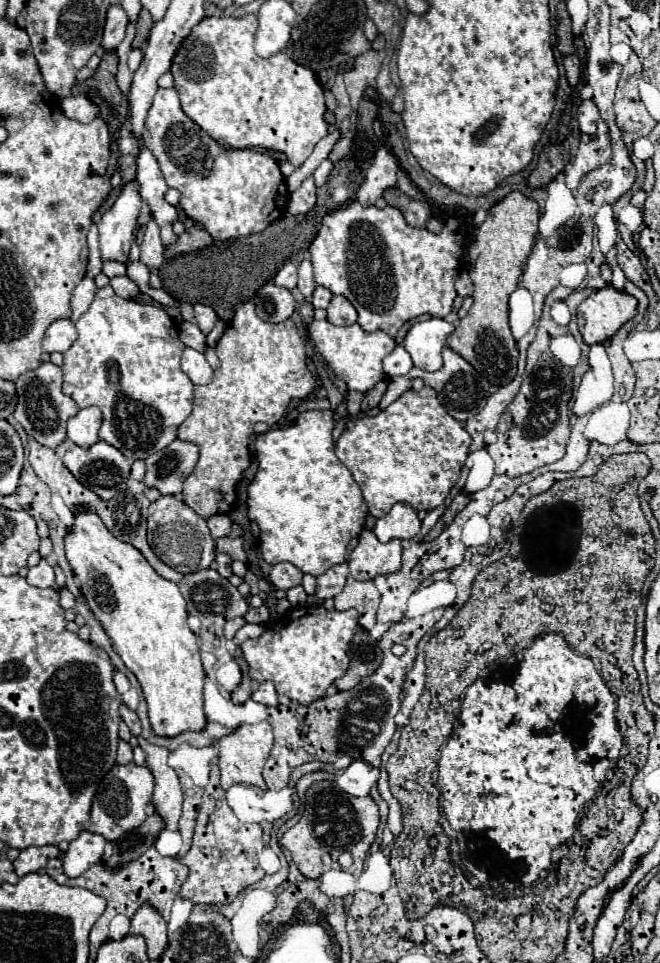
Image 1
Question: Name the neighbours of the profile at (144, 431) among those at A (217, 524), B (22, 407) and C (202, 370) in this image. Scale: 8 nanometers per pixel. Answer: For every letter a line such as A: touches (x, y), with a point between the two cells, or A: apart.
A: apart
B: touches (64, 391)
C: touches (183, 371)

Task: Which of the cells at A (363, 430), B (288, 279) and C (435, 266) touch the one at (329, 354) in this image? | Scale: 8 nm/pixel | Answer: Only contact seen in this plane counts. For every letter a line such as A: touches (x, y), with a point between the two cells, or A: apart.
A: apart
B: apart
C: touches (376, 330)

